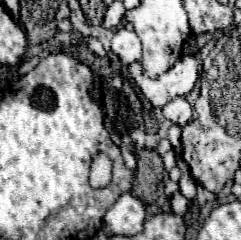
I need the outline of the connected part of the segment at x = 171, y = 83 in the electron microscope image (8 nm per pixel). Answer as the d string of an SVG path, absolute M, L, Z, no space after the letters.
M184 55L184 59L178 61L178 73L168 71L166 75L156 79L144 73L144 67L140 65L140 61L134 61L128 69L136 85L140 87L142 95L154 107L164 107L168 101L172 101L172 97L188 95L198 81L198 61L192 55Z

